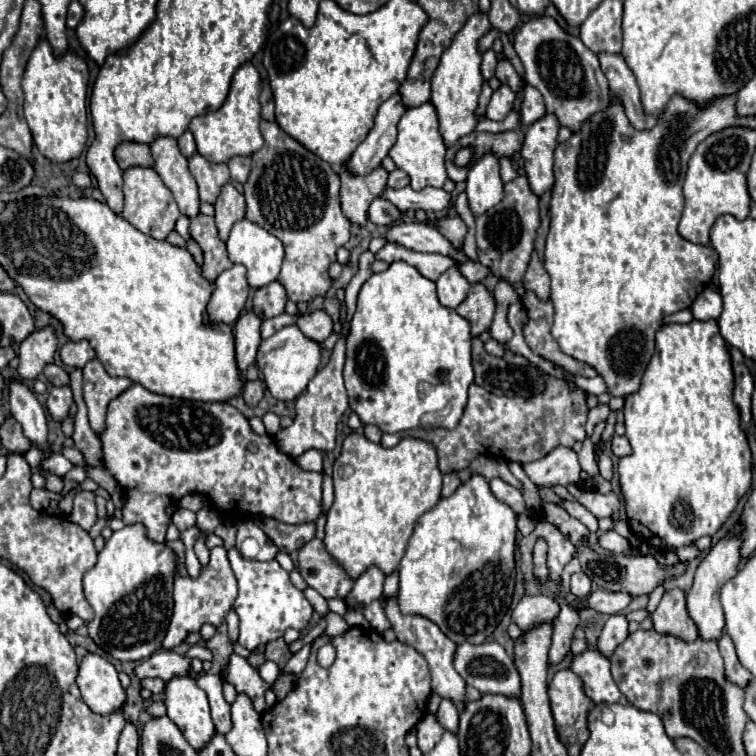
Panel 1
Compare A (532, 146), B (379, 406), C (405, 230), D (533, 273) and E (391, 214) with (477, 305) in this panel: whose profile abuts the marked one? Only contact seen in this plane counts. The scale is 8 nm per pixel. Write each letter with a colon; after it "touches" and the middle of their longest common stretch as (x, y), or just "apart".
A: apart
B: touches (465, 319)
C: apart
D: apart
E: apart

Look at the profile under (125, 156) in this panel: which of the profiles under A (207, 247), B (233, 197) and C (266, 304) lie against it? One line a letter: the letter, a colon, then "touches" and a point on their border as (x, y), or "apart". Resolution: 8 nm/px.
A: apart
B: apart
C: apart

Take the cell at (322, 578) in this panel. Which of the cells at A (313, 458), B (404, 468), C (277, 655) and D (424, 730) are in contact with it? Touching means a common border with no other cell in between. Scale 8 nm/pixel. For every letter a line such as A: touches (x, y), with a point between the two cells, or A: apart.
A: apart
B: touches (337, 560)
C: apart
D: apart

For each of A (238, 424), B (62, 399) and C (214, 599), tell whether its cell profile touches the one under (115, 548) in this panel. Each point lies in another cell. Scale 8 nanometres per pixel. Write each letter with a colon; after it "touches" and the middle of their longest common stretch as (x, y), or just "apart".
A: touches (146, 530)
B: apart
C: touches (172, 608)

